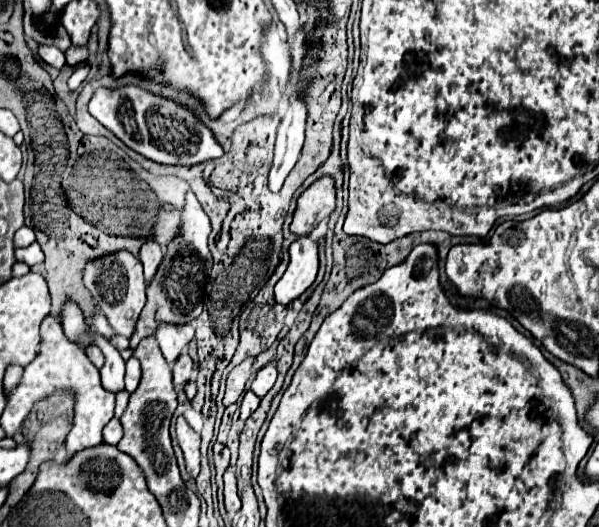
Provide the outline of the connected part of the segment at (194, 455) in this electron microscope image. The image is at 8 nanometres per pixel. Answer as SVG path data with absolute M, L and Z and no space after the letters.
M177 417L177 441L183 449L185 455L185 465L187 465L187 473L195 479L199 475L199 445L201 445L201 437L199 433L195 433L185 417Z

